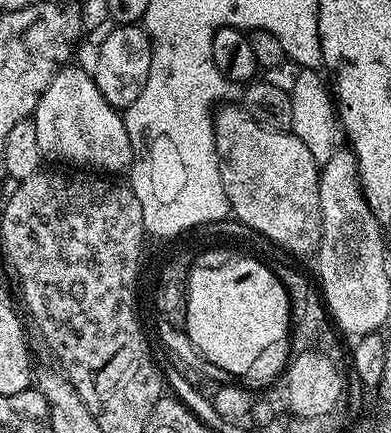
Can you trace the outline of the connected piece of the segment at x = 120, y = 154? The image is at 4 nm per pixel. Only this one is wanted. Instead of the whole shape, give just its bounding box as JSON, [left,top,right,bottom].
[34,65,133,177]

